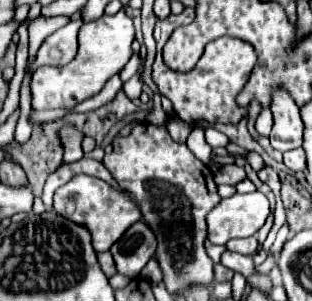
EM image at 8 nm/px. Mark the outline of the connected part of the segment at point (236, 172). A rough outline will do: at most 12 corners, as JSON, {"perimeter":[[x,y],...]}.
{"perimeter":[[229,164],[214,174],[217,186],[235,186],[247,175]]}

